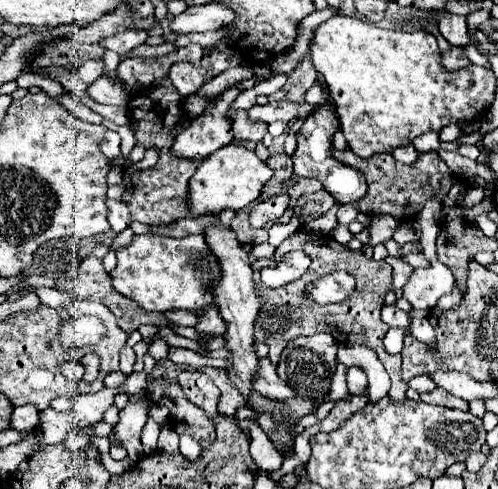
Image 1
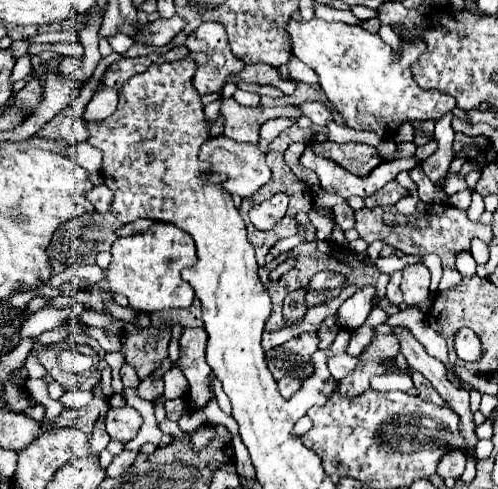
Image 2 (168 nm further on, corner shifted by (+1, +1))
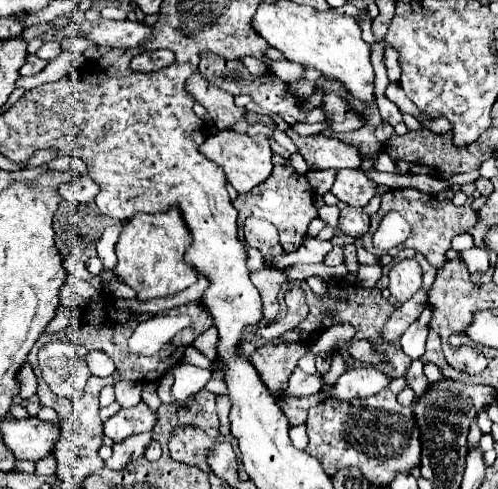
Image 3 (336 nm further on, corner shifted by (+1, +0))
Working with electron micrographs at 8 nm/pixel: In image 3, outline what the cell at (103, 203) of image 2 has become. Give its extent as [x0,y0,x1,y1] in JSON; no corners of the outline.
[59,173,99,203]

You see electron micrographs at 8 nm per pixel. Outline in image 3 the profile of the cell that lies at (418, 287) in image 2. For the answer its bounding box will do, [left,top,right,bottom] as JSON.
[389,259,421,303]

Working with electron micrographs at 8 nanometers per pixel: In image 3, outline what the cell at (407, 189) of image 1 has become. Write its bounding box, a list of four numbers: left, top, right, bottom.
[287,129,361,169]

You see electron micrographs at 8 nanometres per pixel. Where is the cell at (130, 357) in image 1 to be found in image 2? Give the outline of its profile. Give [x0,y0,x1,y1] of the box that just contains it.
[121,364,139,388]

